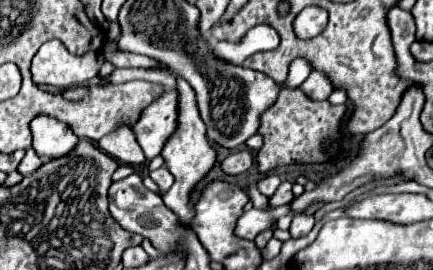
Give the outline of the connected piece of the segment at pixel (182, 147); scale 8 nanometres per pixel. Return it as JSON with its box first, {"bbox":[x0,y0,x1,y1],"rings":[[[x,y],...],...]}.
{"bbox":[161,75,215,225],"rings":[[[177,75],[177,93],[179,93],[179,103],[177,103],[177,129],[165,141],[163,151],[161,151],[161,155],[165,159],[165,165],[169,167],[169,171],[175,177],[175,183],[163,195],[163,201],[165,201],[165,205],[173,213],[177,213],[177,217],[179,217],[179,221],[183,225],[189,225],[191,223],[191,217],[193,217],[191,205],[189,205],[189,193],[195,187],[195,183],[213,167],[213,163],[215,163],[215,151],[213,151],[213,147],[211,147],[211,143],[207,139],[206,126],[201,117],[199,117],[195,91],[179,75]]]}

